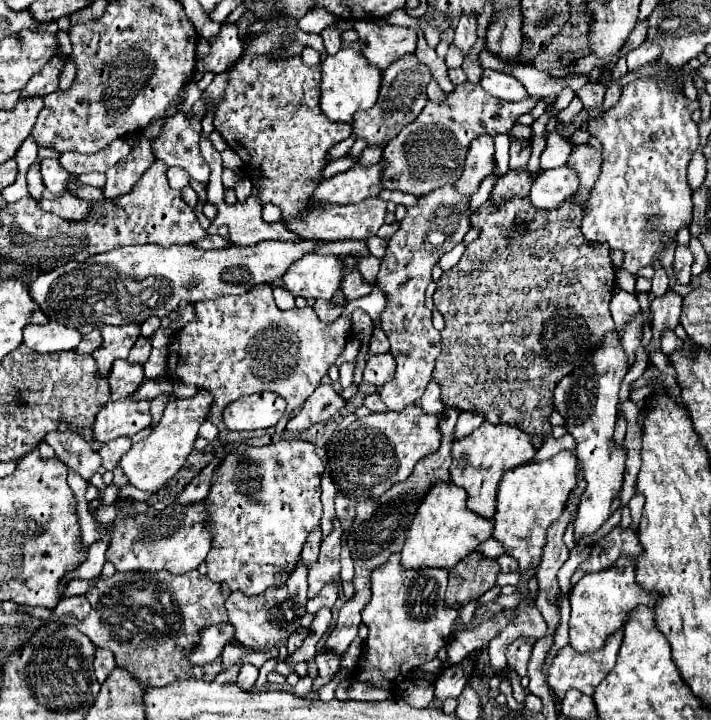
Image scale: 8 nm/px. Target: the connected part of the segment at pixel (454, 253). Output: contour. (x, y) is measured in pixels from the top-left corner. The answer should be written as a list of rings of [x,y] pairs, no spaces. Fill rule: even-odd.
[[[461,242],[457,244],[451,251],[442,256],[442,258],[439,261],[439,265],[443,272],[452,269],[455,265],[457,265],[465,249],[466,245],[464,245],[463,242]]]

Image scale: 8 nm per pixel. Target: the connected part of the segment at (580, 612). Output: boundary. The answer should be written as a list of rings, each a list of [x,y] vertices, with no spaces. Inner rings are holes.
[[[619,559],[615,569],[589,573],[571,589],[571,619],[569,619],[569,637],[571,647],[577,653],[599,651],[607,637],[619,631],[627,619],[627,613],[637,605],[651,605],[653,595],[643,591],[635,581],[635,565],[627,559]]]

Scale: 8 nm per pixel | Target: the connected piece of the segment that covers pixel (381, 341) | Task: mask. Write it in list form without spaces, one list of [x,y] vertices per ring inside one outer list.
[[[375,327],[371,343],[369,343],[369,353],[377,355],[377,353],[387,353],[387,351],[389,351],[389,341],[387,341],[385,333],[379,327]]]

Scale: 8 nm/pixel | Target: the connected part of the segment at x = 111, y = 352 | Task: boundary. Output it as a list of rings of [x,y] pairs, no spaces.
[[[129,323],[129,325],[103,325],[103,343],[97,351],[93,351],[99,373],[107,375],[107,371],[111,369],[111,363],[115,359],[127,359],[129,349],[133,347],[135,339],[141,333],[141,325],[139,323]]]

